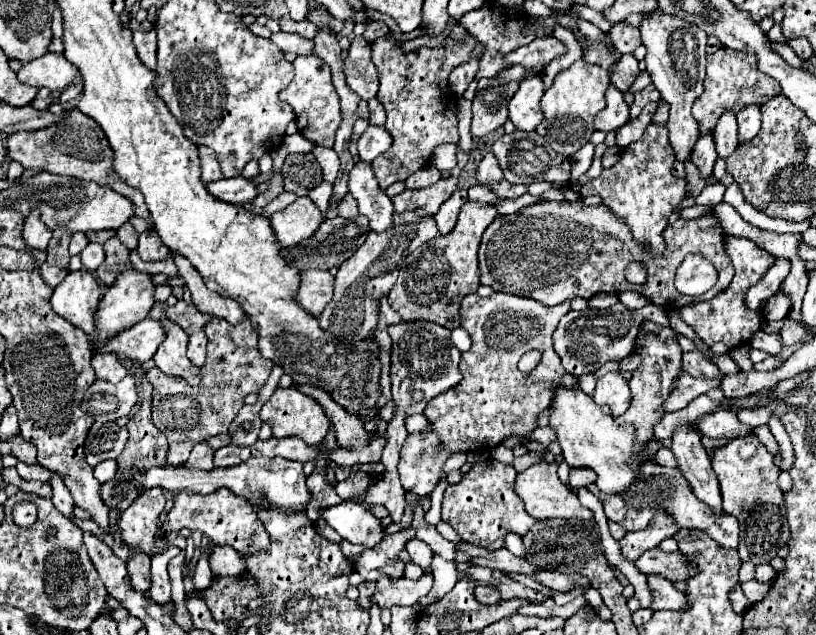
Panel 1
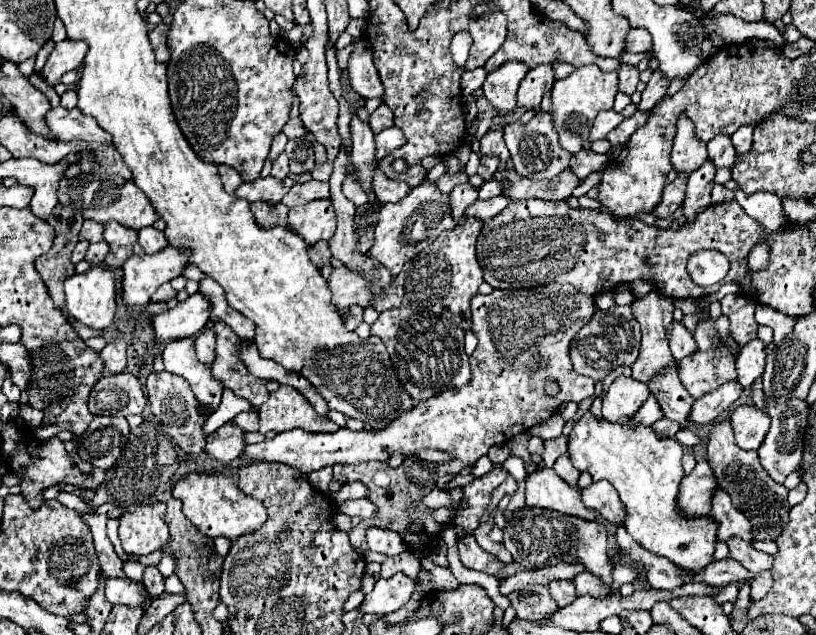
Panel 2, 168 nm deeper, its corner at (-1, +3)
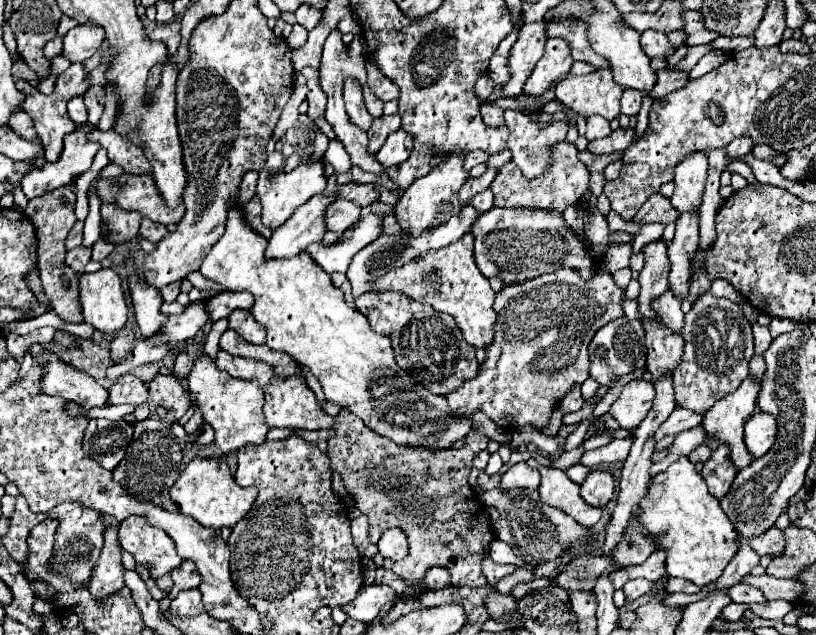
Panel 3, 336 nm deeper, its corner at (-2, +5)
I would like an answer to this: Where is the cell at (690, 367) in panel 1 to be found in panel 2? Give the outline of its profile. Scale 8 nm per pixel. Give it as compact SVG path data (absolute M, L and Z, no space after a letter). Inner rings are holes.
M673 322L673 332L671 332L671 340L669 340L671 352L675 356L675 360L679 362L685 356L691 356L697 352L697 344L693 340L693 334L685 330L685 326L681 322Z

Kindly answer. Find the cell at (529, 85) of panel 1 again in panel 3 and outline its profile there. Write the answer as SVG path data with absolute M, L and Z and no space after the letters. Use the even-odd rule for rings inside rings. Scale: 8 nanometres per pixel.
M550 38L546 42L544 56L538 60L536 68L532 70L532 74L524 84L524 94L528 96L544 94L552 82L558 82L564 76L568 76L572 62L574 60L570 44L566 44L566 40L562 38Z

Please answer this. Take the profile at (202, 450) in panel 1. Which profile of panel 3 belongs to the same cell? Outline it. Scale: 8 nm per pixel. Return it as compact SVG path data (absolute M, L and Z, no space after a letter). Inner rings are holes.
M200 356L200 358L196 358L192 372L188 374L188 388L190 388L190 398L194 404L192 408L198 408L204 412L204 420L216 432L214 444L222 452L232 452L246 444L266 442L266 434L268 434L270 426L266 424L266 420L262 416L264 392L262 392L262 388L258 388L258 384L232 378L228 372L218 370L216 364L208 356Z

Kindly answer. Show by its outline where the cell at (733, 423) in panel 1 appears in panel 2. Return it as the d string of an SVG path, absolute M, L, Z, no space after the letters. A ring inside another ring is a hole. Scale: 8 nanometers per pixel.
M737 406L729 414L729 422L735 432L735 440L743 450L757 450L769 430L769 416L755 406Z

